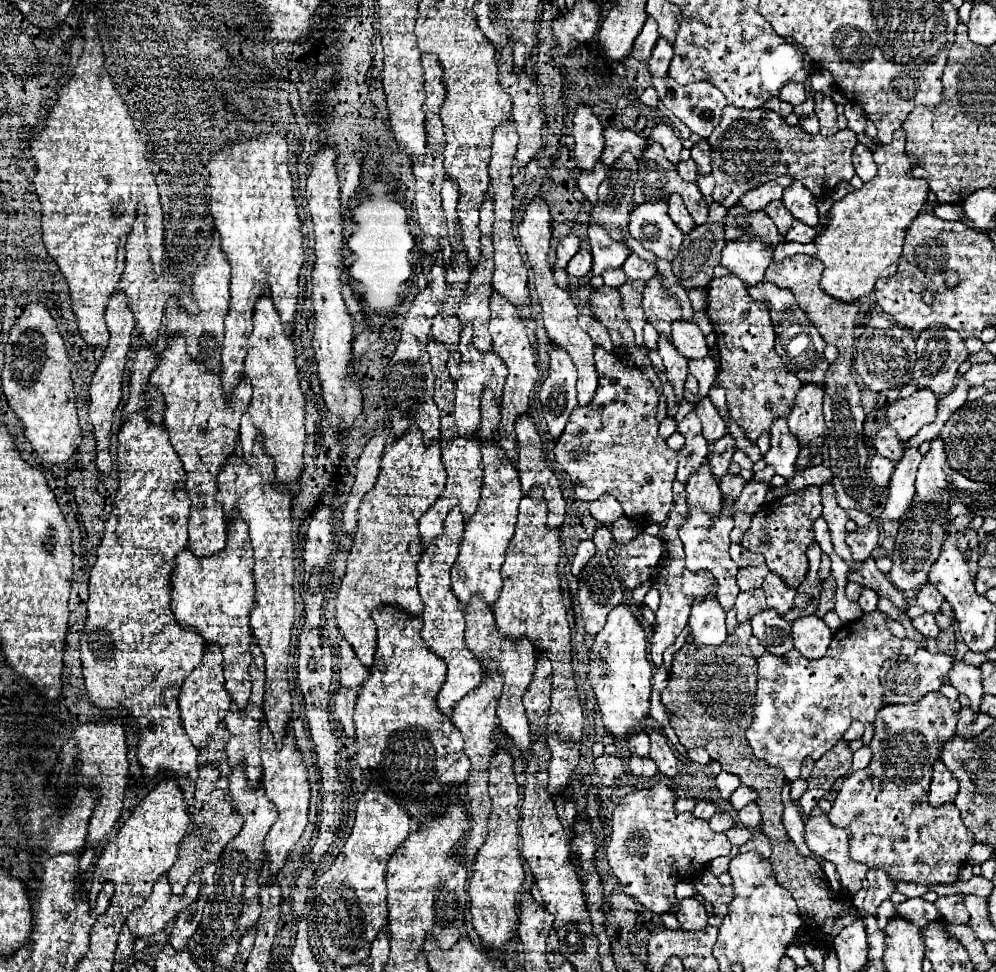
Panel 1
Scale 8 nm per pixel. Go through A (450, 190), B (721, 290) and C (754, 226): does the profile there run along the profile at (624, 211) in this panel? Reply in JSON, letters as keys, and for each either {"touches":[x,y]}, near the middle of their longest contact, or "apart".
{"A":"apart","B":"apart","C":"apart"}

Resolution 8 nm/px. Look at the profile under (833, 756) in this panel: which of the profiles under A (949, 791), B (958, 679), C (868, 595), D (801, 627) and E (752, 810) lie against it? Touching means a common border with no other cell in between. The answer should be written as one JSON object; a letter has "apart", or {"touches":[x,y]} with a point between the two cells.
{"A":"apart","B":"apart","C":"apart","D":"apart","E":"apart"}

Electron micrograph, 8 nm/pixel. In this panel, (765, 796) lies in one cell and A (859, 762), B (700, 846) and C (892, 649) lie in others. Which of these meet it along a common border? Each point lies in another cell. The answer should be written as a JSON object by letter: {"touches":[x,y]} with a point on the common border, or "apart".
{"A":"apart","B":"apart","C":{"touches":[749,726]}}

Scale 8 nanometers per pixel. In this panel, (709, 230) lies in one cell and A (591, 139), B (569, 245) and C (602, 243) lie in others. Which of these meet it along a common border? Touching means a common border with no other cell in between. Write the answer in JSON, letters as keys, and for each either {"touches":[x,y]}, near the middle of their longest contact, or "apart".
{"A":"apart","B":"apart","C":"apart"}

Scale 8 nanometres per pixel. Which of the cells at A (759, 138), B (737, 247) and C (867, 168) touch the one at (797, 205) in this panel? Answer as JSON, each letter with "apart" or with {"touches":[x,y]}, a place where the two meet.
{"A":{"touches":[807,188]},"B":"apart","C":"apart"}

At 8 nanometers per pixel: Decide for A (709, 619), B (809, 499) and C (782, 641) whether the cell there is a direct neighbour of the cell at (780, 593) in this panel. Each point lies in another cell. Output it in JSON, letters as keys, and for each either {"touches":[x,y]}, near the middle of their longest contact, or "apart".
{"A":"apart","B":{"touches":[782,579]},"C":{"touches":[776,610]}}

